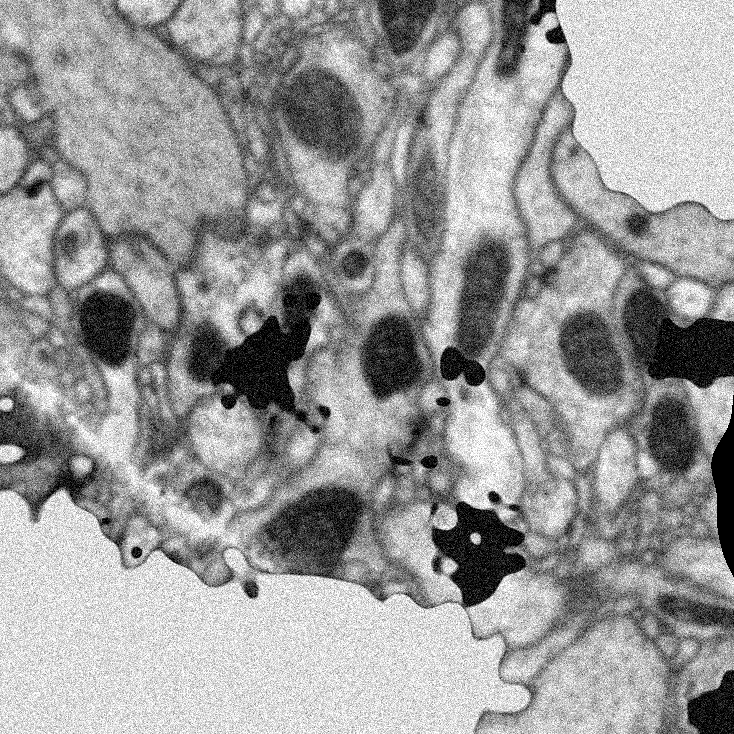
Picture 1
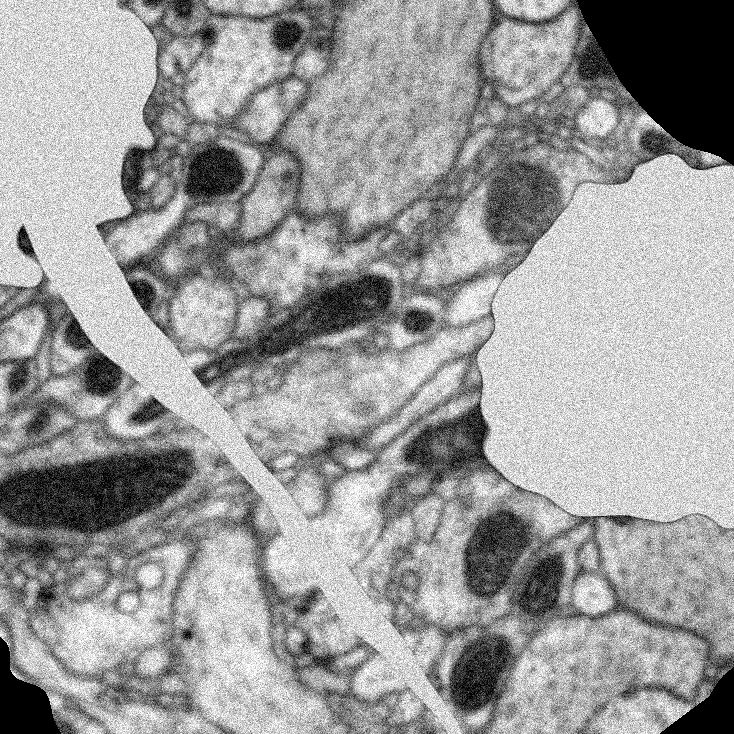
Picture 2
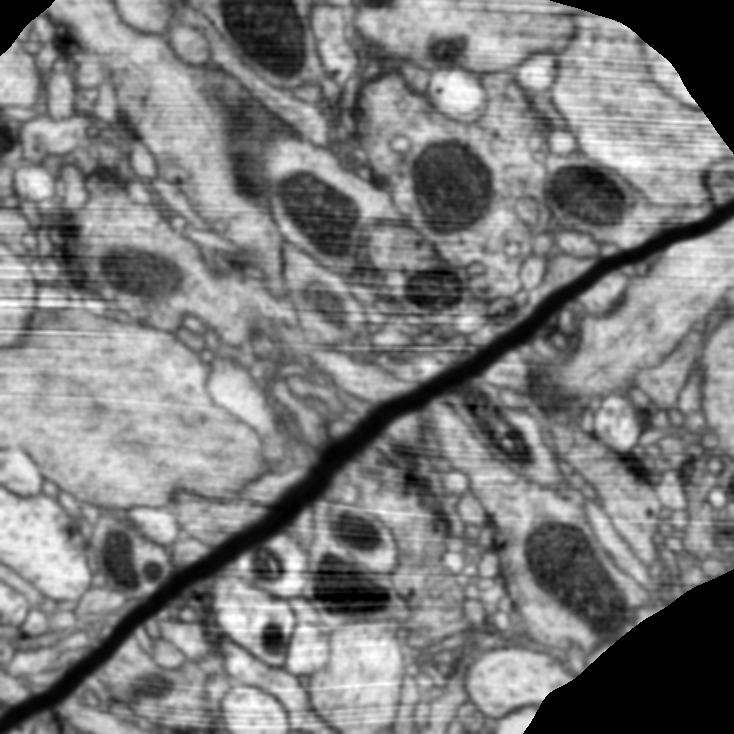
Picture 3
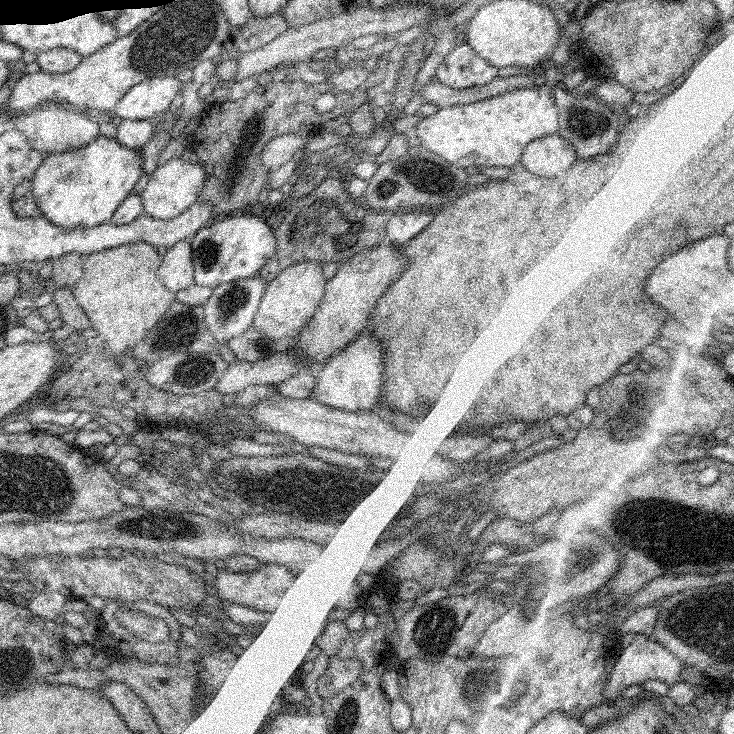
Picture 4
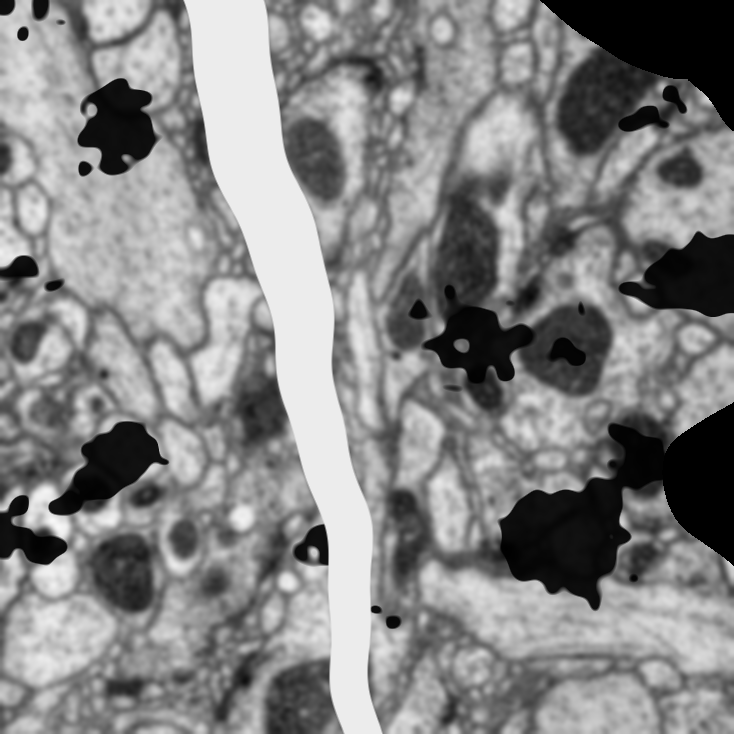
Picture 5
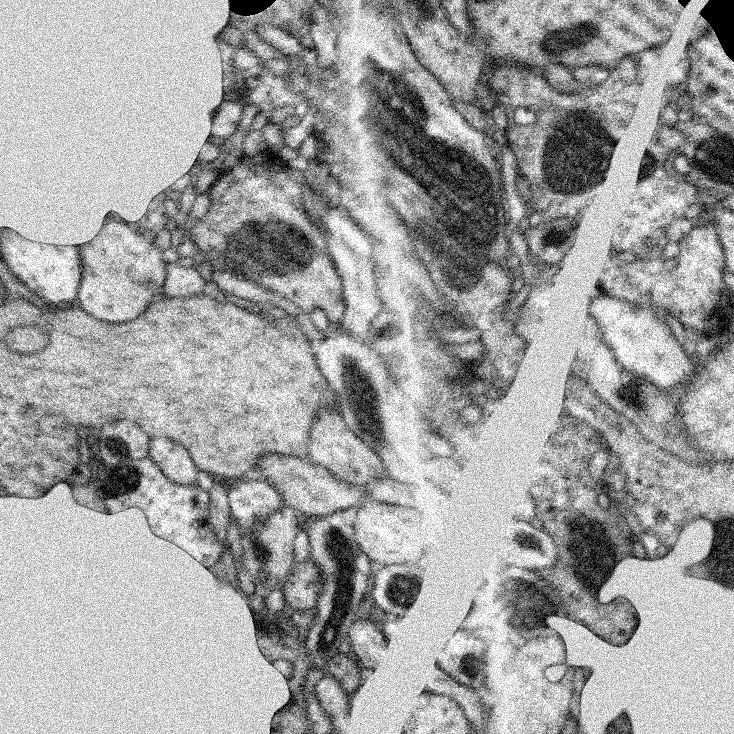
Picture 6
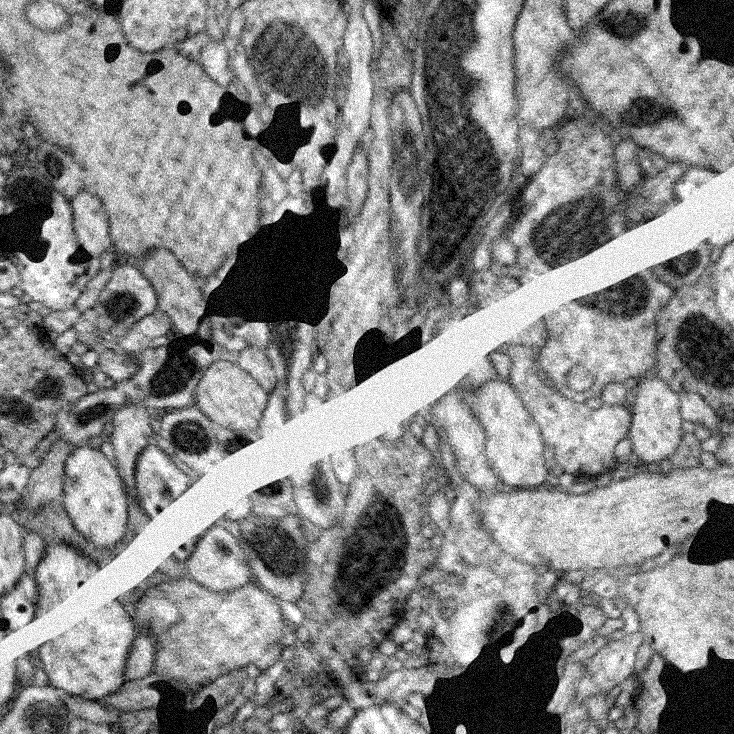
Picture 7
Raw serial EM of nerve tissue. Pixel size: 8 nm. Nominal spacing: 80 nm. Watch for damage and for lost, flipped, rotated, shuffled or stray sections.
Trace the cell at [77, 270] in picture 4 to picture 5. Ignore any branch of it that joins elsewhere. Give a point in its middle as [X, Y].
[7, 694]

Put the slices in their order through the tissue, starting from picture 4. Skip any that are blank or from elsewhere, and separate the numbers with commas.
4, 3, 5, 6, 7, 2, 1

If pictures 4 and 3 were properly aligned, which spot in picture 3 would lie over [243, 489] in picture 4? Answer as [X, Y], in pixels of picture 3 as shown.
[432, 430]

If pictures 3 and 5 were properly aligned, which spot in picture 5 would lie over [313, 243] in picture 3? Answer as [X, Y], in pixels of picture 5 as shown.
[441, 276]

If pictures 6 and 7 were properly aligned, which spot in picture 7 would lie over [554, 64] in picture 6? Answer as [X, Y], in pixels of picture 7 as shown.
[634, 126]

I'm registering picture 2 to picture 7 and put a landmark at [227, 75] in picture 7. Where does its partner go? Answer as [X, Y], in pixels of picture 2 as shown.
[473, 153]

